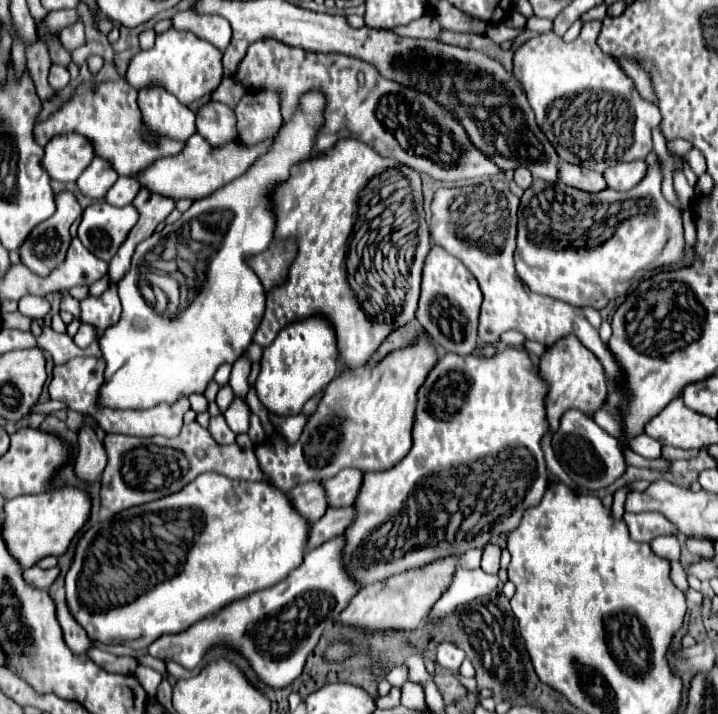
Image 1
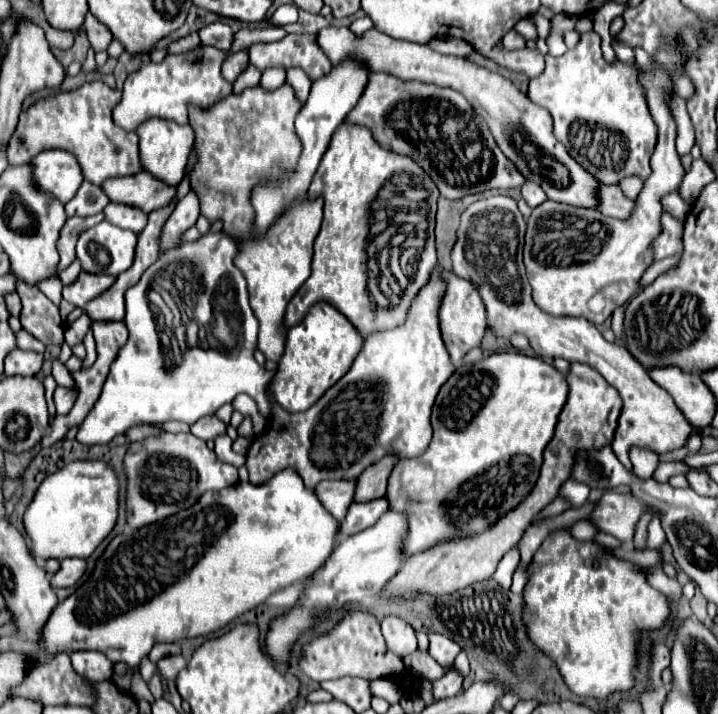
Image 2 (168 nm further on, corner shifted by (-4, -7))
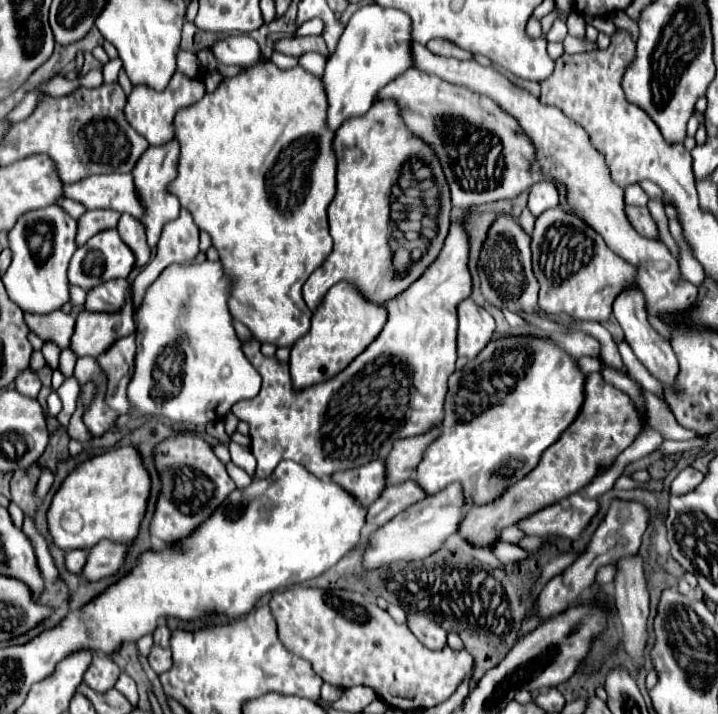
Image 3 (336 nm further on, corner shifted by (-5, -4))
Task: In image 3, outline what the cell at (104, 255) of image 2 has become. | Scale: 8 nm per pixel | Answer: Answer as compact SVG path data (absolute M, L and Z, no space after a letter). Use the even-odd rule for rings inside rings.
M106 229L102 233L96 233L86 245L78 247L78 253L74 253L72 261L70 261L70 283L82 287L84 291L94 289L96 285L102 285L110 279L126 279L130 275L134 267L134 255L130 253L130 249L126 249L126 245L122 245L122 239L118 237L116 229Z

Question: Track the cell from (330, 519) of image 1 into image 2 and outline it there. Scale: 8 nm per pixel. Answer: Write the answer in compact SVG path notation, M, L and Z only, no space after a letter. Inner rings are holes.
M371 500L371 502L363 502L363 504L351 504L349 512L345 516L345 520L339 522L339 538L347 538L353 536L369 526L373 526L383 514L387 512L387 504L385 500Z

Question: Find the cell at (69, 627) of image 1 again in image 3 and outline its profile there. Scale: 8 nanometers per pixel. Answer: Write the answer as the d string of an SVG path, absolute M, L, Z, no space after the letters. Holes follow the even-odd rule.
M94 657L90 669L86 671L86 677L84 677L84 683L94 689L96 693L106 693L108 689L114 687L116 679L120 675L120 669L118 665L108 659L108 657Z

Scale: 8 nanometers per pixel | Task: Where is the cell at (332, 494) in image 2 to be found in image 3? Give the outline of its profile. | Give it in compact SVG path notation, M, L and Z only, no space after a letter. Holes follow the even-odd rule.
M386 459L370 461L370 465L362 465L362 469L334 473L332 481L338 481L348 493L354 493L362 507L370 507L386 489Z

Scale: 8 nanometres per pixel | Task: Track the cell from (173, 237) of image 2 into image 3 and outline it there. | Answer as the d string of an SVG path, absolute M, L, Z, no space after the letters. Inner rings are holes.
M180 213L176 221L170 221L160 237L156 255L152 257L150 265L142 269L142 273L136 275L132 283L133 291L133 319L136 323L136 311L140 306L144 291L150 281L154 281L162 269L166 269L172 263L188 263L198 255L198 227L194 225L192 217L186 213Z

